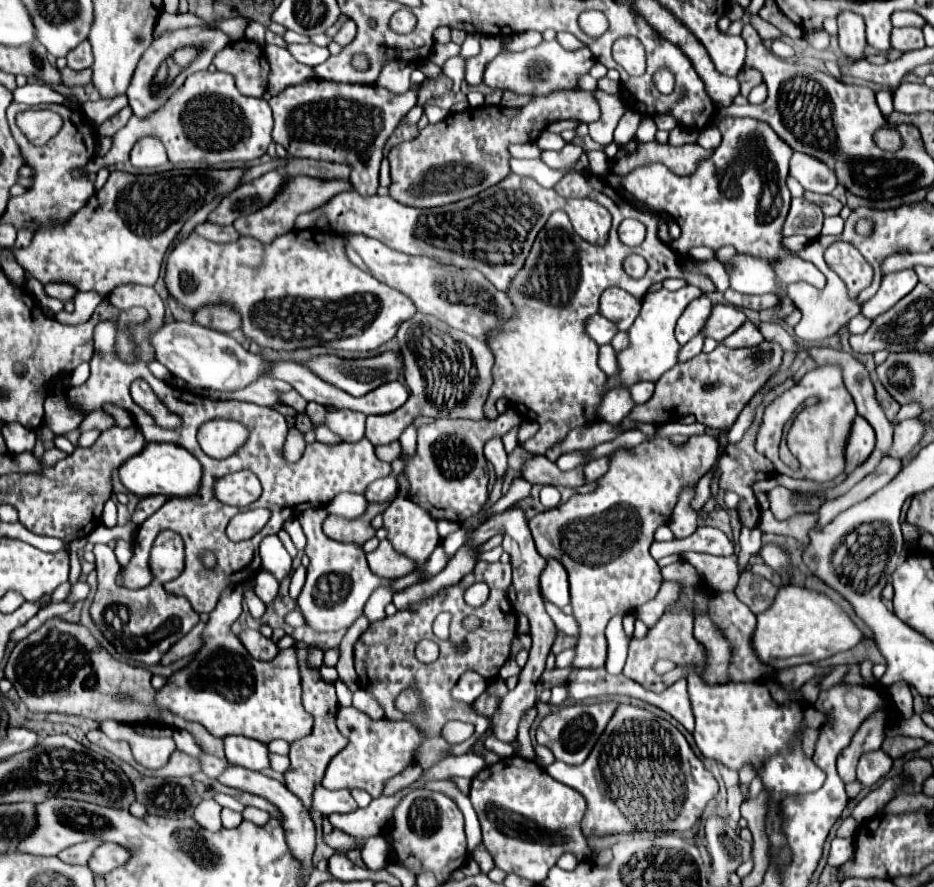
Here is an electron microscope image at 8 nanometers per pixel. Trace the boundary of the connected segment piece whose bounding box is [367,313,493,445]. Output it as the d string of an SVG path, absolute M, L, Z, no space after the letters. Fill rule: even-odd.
M415 313L411 319L399 325L395 335L397 347L403 359L405 383L411 391L409 401L387 415L367 417L367 439L373 445L387 445L403 433L403 429L417 417L467 417L483 419L483 403L491 389L493 355L485 339L471 337L459 329L445 325L433 315ZM447 395L447 399L445 399Z

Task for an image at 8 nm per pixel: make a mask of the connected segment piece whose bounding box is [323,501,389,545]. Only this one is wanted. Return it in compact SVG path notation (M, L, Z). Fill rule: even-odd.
M369 503L365 513L357 519L345 519L345 517L337 517L337 515L329 515L323 521L323 531L327 537L341 541L341 543L357 543L363 545L367 539L375 537L375 529L371 527L371 519L379 513L383 513L383 509L389 507L387 503Z

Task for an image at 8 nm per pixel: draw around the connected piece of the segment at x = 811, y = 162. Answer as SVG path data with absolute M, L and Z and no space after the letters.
M793 151L791 155L789 173L813 193L831 193L837 187L837 175L827 163L799 151Z

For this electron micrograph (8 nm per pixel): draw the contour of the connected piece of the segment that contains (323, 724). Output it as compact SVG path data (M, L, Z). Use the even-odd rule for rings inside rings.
M301 647L301 653L297 655L297 659L301 663L299 671L301 671L301 681L303 681L303 705L305 705L305 711L309 711L315 717L315 727L313 727L311 735L291 743L291 751L289 751L291 765L289 765L289 771L285 771L285 785L311 809L311 793L313 793L315 783L321 783L325 769L327 769L327 763L331 761L333 755L337 755L347 745L347 739L335 727L335 715L339 709L339 703L335 697L335 687L325 683L319 677L319 673L313 673L309 669L307 653L303 647Z

